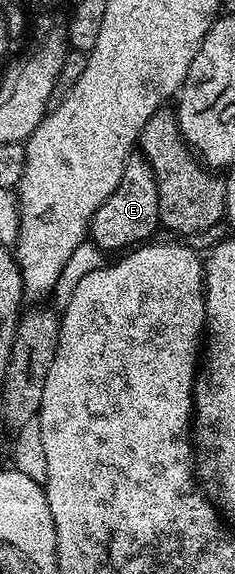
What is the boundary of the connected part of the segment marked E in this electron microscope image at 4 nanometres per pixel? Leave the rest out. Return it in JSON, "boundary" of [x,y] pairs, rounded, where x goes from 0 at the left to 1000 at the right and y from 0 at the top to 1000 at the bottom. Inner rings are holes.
{"boundary":[[[557,268],[511,308],[511,322],[494,322],[460,350],[443,350],[443,357],[426,357],[383,382],[379,415],[447,441],[519,441],[651,418],[655,401],[677,401],[677,395],[672,324],[655,298],[634,279],[600,268]]]}

